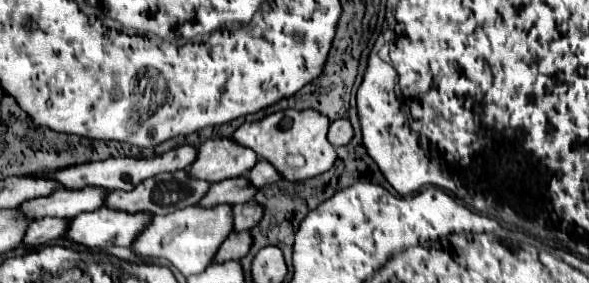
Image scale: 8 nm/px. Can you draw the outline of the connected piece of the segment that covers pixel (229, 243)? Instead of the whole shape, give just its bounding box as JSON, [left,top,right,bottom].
[215,232,253,262]

